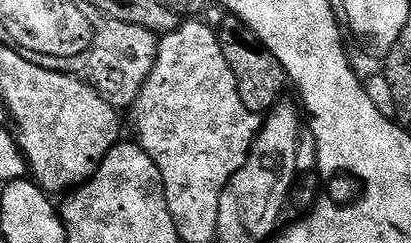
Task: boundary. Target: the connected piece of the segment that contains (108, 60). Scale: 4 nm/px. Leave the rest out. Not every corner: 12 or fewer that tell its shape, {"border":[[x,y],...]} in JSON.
{"border":[[115,23],[84,59],[27,53],[130,108],[159,52],[155,32]]}

